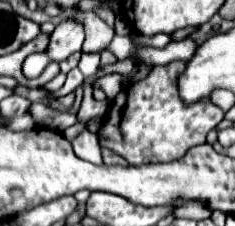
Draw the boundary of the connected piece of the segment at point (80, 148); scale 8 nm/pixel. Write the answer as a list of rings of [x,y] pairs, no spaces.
[[[83,130],[71,144],[73,144],[73,152],[75,152],[77,158],[87,160],[87,162],[91,162],[91,164],[103,164],[101,146],[99,146],[97,134]]]

